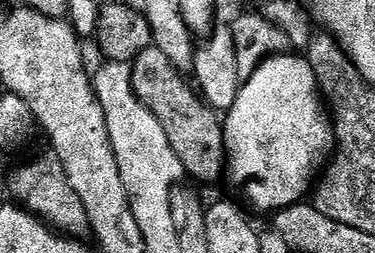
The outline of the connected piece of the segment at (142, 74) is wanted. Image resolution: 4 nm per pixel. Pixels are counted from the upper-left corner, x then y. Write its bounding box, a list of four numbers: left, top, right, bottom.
[131,46,227,185]

